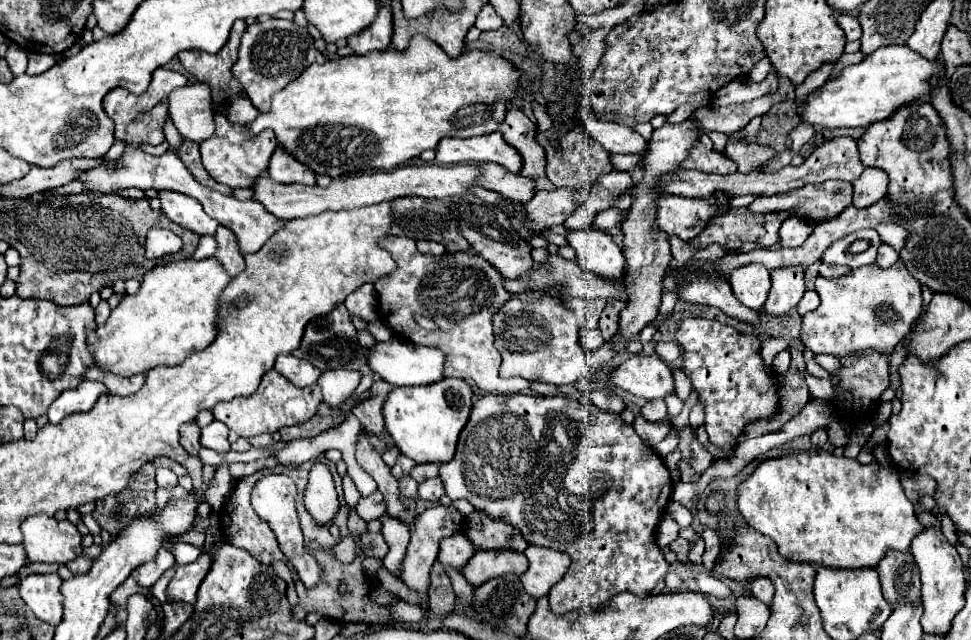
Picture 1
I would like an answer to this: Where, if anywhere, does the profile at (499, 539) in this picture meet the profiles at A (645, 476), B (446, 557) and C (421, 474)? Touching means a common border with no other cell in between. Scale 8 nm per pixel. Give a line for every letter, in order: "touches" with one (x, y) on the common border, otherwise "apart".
A: touches (506, 522)
B: touches (469, 540)
C: apart

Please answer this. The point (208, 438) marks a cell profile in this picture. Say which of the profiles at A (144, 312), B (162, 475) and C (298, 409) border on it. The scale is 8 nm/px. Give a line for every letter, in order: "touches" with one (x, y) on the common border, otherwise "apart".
A: apart
B: apart
C: touches (223, 423)

